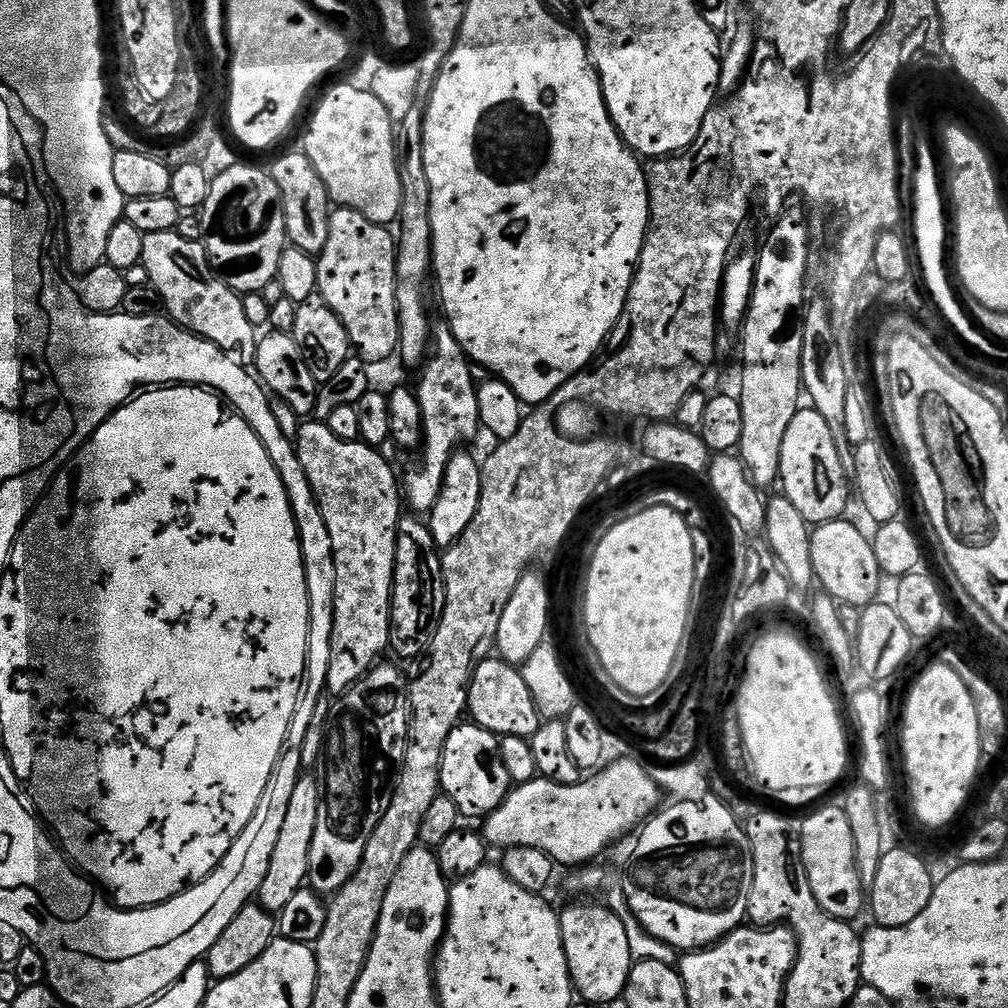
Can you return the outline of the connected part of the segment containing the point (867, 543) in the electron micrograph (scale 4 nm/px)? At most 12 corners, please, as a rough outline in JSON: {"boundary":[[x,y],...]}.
{"boundary":[[848,518],[815,525],[814,574],[841,605],[880,592],[872,541]]}

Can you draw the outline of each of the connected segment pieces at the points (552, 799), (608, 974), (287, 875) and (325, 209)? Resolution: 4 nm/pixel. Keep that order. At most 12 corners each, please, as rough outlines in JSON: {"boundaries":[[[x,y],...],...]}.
{"boundaries":[[[640,764],[513,787],[493,849],[588,866],[661,807]],[[608,908],[559,913],[572,987],[615,1005],[634,963]],[[294,786],[258,903],[279,914],[305,887],[322,788]],[[303,150],[270,165],[287,243],[319,256],[334,208]]]}

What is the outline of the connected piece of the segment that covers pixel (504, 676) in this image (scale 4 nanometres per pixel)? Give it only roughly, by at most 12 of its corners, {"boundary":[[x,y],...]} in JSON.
{"boundary":[[481,660],[468,685],[471,721],[531,739],[542,717],[521,671]]}

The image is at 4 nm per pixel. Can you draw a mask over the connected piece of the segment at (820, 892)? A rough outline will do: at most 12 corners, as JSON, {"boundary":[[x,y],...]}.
{"boundary":[[843,807],[799,825],[818,906],[855,921],[866,908]]}

